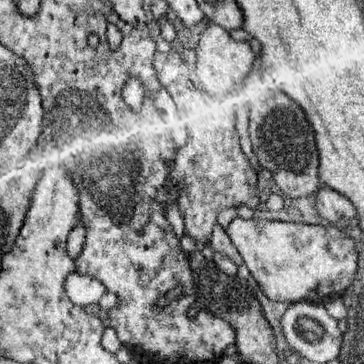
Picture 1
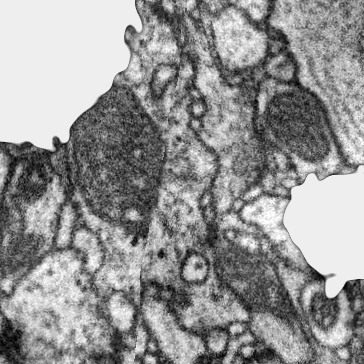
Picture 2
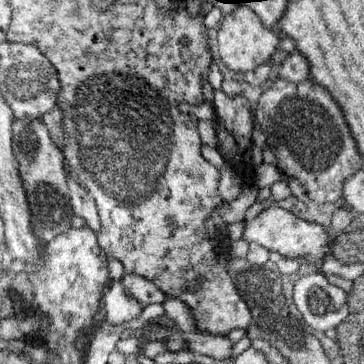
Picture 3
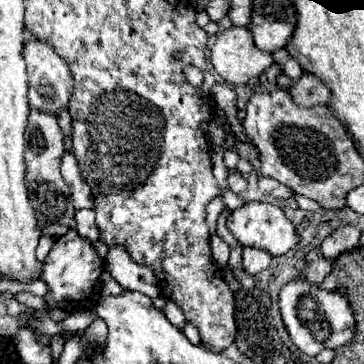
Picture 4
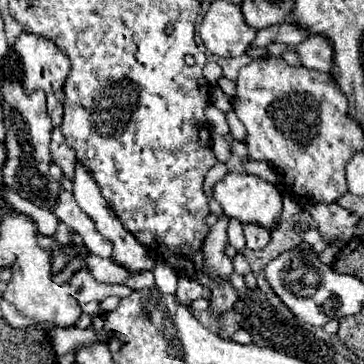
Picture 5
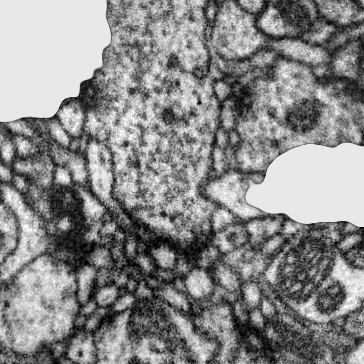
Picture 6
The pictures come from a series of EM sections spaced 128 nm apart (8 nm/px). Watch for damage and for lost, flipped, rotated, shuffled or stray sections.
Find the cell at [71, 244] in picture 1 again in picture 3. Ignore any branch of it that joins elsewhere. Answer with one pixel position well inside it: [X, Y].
[83, 205]

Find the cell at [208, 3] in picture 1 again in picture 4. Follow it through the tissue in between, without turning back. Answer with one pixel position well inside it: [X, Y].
[273, 17]

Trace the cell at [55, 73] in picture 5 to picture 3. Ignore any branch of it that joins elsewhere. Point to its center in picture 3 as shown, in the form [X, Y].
[28, 85]

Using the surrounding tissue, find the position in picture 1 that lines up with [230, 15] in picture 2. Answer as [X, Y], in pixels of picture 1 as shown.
[216, 30]

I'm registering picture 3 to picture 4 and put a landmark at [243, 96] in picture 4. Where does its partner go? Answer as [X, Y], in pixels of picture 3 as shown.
[250, 81]

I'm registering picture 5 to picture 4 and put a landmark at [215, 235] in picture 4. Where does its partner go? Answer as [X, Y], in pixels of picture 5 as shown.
[210, 215]

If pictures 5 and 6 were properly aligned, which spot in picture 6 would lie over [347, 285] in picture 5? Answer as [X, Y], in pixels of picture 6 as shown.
[352, 287]

